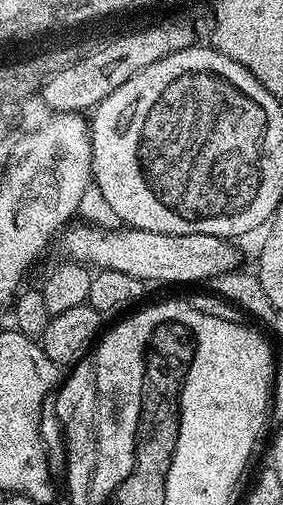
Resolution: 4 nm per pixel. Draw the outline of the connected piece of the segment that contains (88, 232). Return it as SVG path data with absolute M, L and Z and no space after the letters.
M89 223L69 224L63 230L64 249L73 262L80 262L83 266L93 270L113 269L122 271L125 275L134 275L134 279L151 283L151 281L165 281L168 285L176 285L179 281L202 281L208 283L212 277L222 275L237 268L236 249L231 240L214 235L170 235L158 231L142 231L131 227L117 229L103 229L99 225Z

